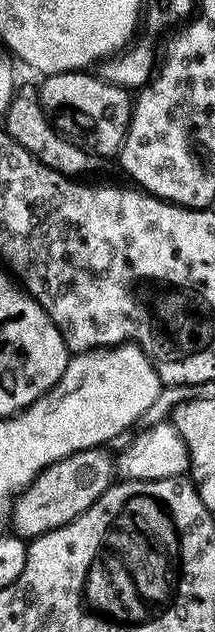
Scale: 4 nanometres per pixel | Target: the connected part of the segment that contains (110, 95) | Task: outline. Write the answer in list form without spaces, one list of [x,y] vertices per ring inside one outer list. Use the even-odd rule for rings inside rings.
[[[79,70],[45,77],[38,88],[38,101],[57,132],[65,133],[75,142],[81,141],[96,156],[117,157],[130,125],[132,96],[127,89],[90,74]]]

